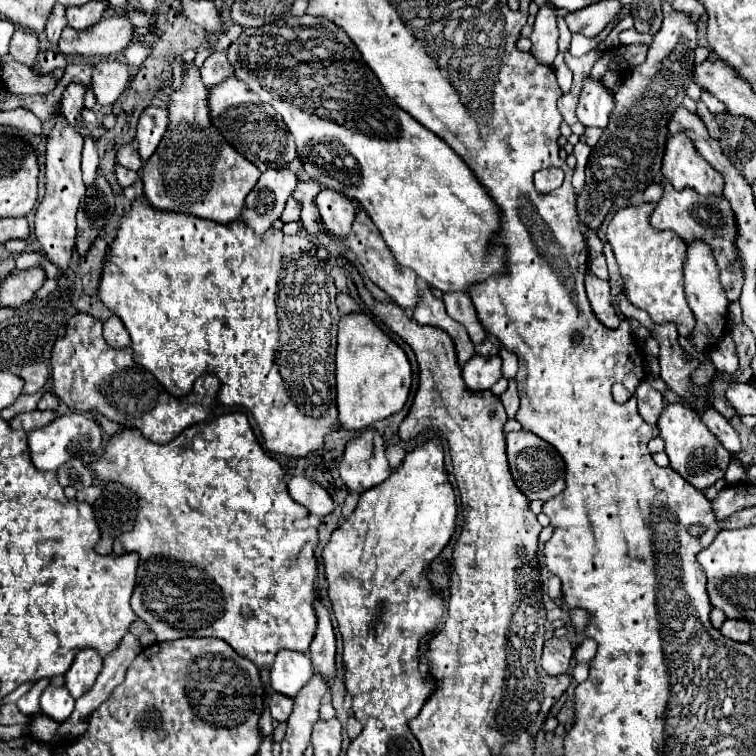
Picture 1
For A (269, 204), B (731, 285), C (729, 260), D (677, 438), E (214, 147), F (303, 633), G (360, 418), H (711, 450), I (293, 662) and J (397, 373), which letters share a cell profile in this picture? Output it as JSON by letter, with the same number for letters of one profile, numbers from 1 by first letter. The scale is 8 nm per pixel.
{"A":1,"B":2,"C":2,"D":3,"E":4,"F":5,"G":6,"H":3,"I":7,"J":6}

